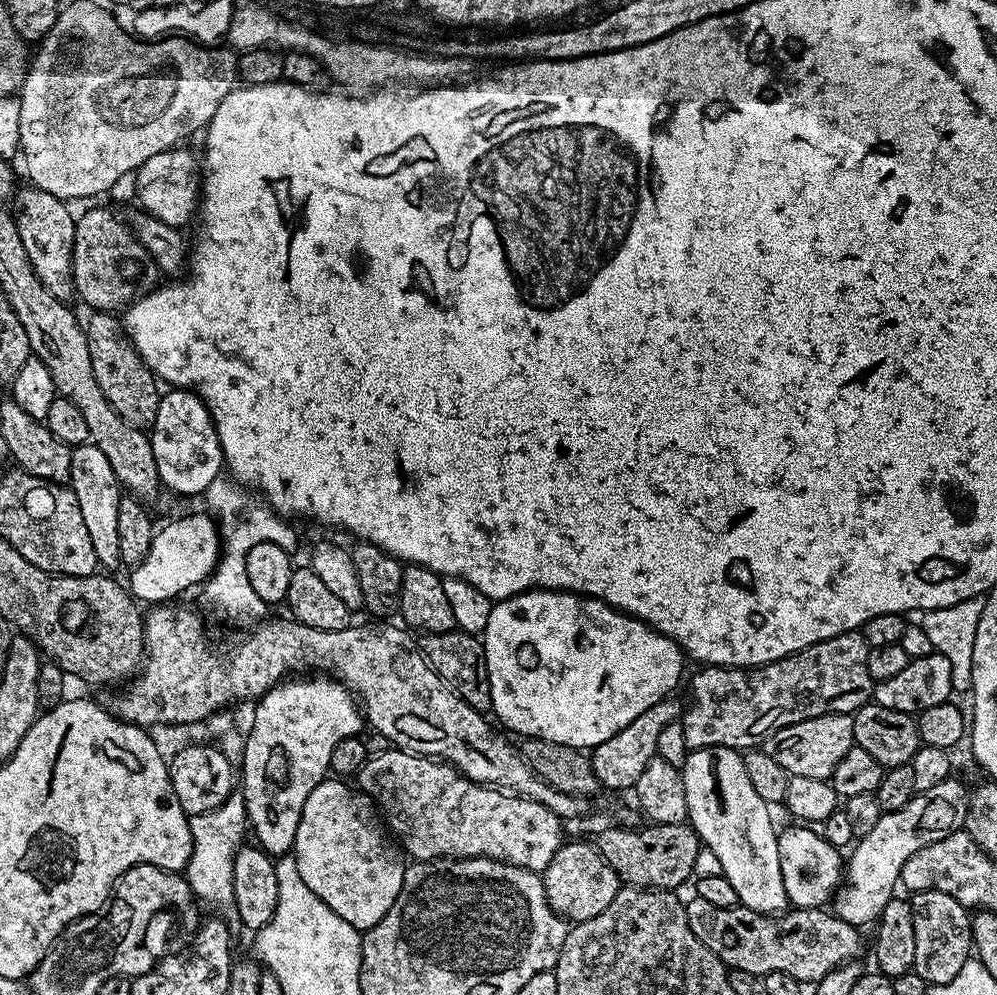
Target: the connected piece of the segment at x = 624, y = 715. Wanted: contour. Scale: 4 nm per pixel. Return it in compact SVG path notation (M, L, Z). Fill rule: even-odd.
M533 590L520 592L505 600L497 600L490 610L490 622L486 622L486 630L482 633L482 639L486 670L490 678L492 712L505 724L503 727L509 733L517 732L520 738L532 737L581 750L597 748L599 744L606 742L606 738L614 738L614 734L618 734L618 730L630 726L630 722L634 722L634 718L638 718L638 714L650 710L650 706L654 706L659 700L669 699L675 693L672 691L675 690L676 683L679 682L680 675L684 672L684 663L686 663L684 653L669 636L662 635L643 620L637 620L635 616L627 616L625 612L611 608L606 602L595 600L593 596L581 596L579 592Z

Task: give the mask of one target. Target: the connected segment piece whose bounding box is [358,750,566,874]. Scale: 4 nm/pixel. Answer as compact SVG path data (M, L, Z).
M403 750L369 755L368 761L360 767L358 787L378 805L379 811L386 817L391 835L398 841L399 847L409 857L412 855L411 859L416 862L445 858L469 860L475 856L485 856L491 860L501 860L503 864L513 864L543 874L546 866L550 866L550 858L554 858L566 840L564 828L560 825L563 824L561 817L554 815L546 806L528 800L525 796L514 796L499 788L474 782L451 764L431 756L417 756Z

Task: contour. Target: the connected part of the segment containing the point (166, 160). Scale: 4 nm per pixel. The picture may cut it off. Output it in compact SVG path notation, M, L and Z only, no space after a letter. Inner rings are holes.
M184 146L167 148L162 154L154 154L154 158L146 158L146 162L136 169L135 180L136 196L140 199L137 201L145 212L178 229L183 229L191 220L193 223L200 203L202 176L198 171L197 157L195 160Z

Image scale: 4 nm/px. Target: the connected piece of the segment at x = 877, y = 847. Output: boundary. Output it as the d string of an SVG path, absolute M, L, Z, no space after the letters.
M949 778L946 782L938 782L931 790L917 792L904 809L880 815L878 826L874 826L870 834L859 837L851 849L852 857L847 857L846 882L841 883L835 893L834 914L857 926L879 921L882 910L894 898L892 891L898 888L906 858L964 828L969 795L967 787L964 789L956 778Z

